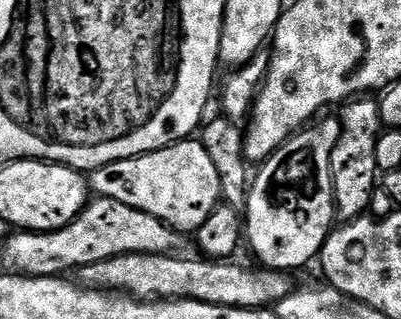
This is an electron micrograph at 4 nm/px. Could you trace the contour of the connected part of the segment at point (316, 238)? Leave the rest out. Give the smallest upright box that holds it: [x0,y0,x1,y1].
[245,118,341,273]

